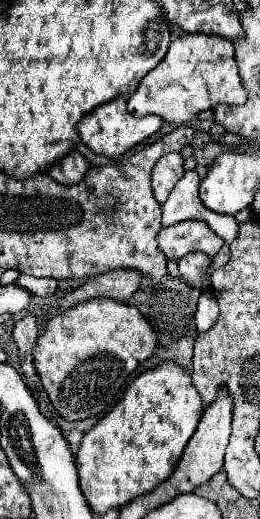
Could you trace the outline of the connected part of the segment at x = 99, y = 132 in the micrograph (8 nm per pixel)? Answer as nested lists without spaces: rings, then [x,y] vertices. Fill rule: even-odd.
[[[117,97],[109,103],[99,105],[97,109],[93,109],[91,113],[87,113],[81,121],[79,121],[79,135],[81,141],[93,151],[93,153],[101,153],[107,157],[119,157],[125,151],[129,151],[131,147],[139,145],[141,141],[145,141],[147,137],[151,137],[153,133],[157,133],[161,129],[163,119],[157,115],[145,115],[145,117],[133,117],[127,111],[125,99]]]

